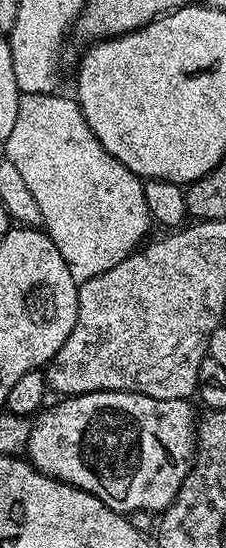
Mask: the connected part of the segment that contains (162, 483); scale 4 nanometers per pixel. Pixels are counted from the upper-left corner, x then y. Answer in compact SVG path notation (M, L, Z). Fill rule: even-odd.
M88 392L58 401L36 413L29 430L27 459L38 472L83 490L122 514L137 511L160 514L175 502L193 468L197 450L195 416L193 420L189 400L160 400L141 392Z

